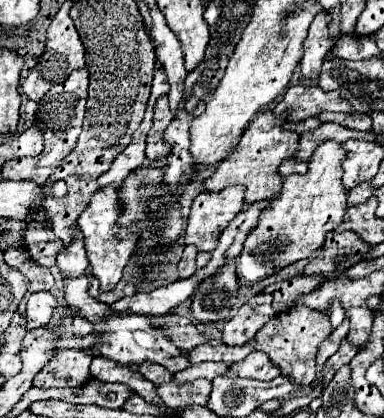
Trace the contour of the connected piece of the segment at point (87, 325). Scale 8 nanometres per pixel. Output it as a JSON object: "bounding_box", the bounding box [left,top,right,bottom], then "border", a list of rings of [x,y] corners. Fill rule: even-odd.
{"bounding_box":[73,317,93,337],"border":[[[75,317],[73,319],[73,335],[75,337],[85,337],[85,335],[91,335],[93,333],[93,323],[83,319],[83,317]]]}

